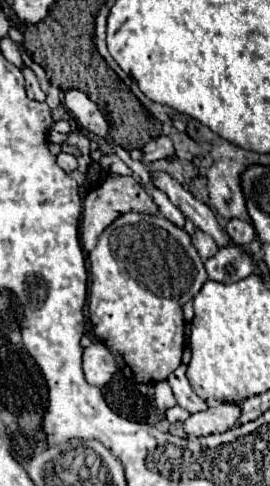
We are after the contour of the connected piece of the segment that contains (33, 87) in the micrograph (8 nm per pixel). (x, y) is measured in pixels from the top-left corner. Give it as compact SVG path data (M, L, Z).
M24 67L24 69L22 69L22 73L24 73L24 79L26 79L26 93L28 93L28 99L44 101L44 99L46 99L46 95L44 95L44 91L40 89L38 79L36 79L36 75L34 75L34 71L32 71L30 67Z

